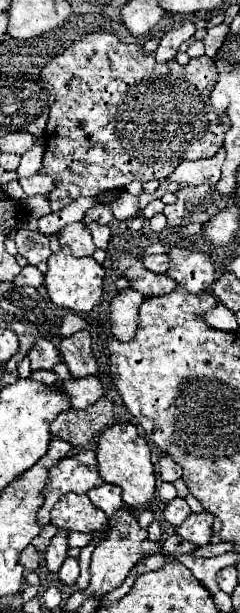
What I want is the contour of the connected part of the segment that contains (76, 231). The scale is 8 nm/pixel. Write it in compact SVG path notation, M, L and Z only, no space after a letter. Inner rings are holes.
M82 222L64 226L60 230L58 242L62 246L70 246L72 256L76 256L76 258L80 258L80 256L92 256L94 250L96 250L96 246L92 242L92 236L90 236L90 230Z

